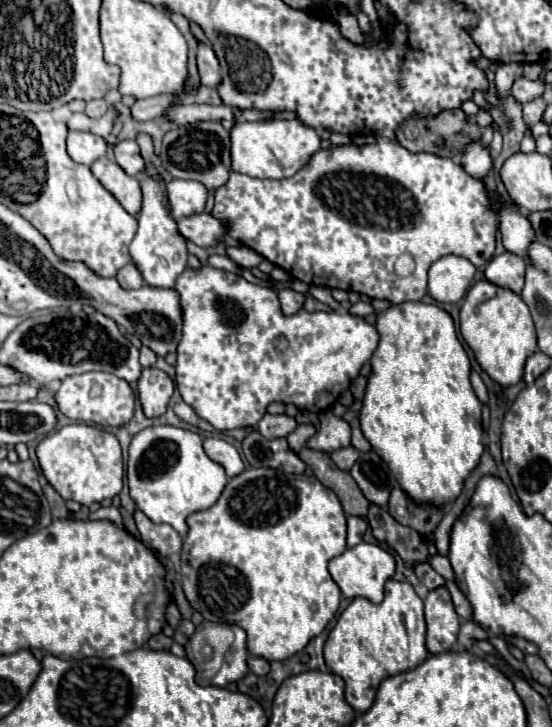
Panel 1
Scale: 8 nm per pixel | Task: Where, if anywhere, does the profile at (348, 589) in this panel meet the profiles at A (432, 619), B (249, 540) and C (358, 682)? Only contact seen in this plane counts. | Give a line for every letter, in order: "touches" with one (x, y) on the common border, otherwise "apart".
A: apart
B: touches (330, 574)
C: touches (372, 601)

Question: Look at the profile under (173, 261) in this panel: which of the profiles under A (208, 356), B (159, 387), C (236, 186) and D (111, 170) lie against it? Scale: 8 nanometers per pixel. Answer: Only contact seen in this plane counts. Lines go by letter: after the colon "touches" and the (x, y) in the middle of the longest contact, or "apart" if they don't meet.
A: touches (177, 275)
B: apart
C: apart
D: touches (141, 196)

